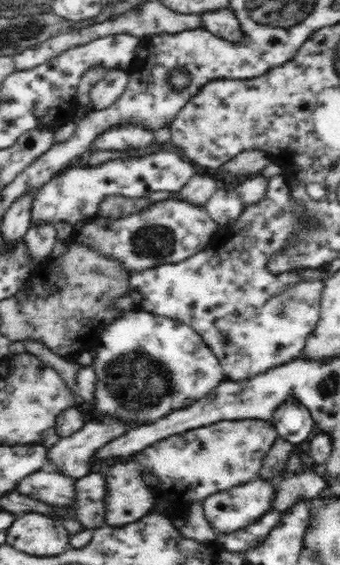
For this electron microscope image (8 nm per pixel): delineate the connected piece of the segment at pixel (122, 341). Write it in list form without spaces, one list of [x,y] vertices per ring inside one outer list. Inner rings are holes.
[[[132,309],[114,320],[99,337],[98,349],[93,357],[96,374],[94,411],[96,415],[122,419],[122,422],[154,424],[178,409],[190,408],[192,403],[212,392],[224,381],[221,362],[205,341],[188,325],[154,313]]]

